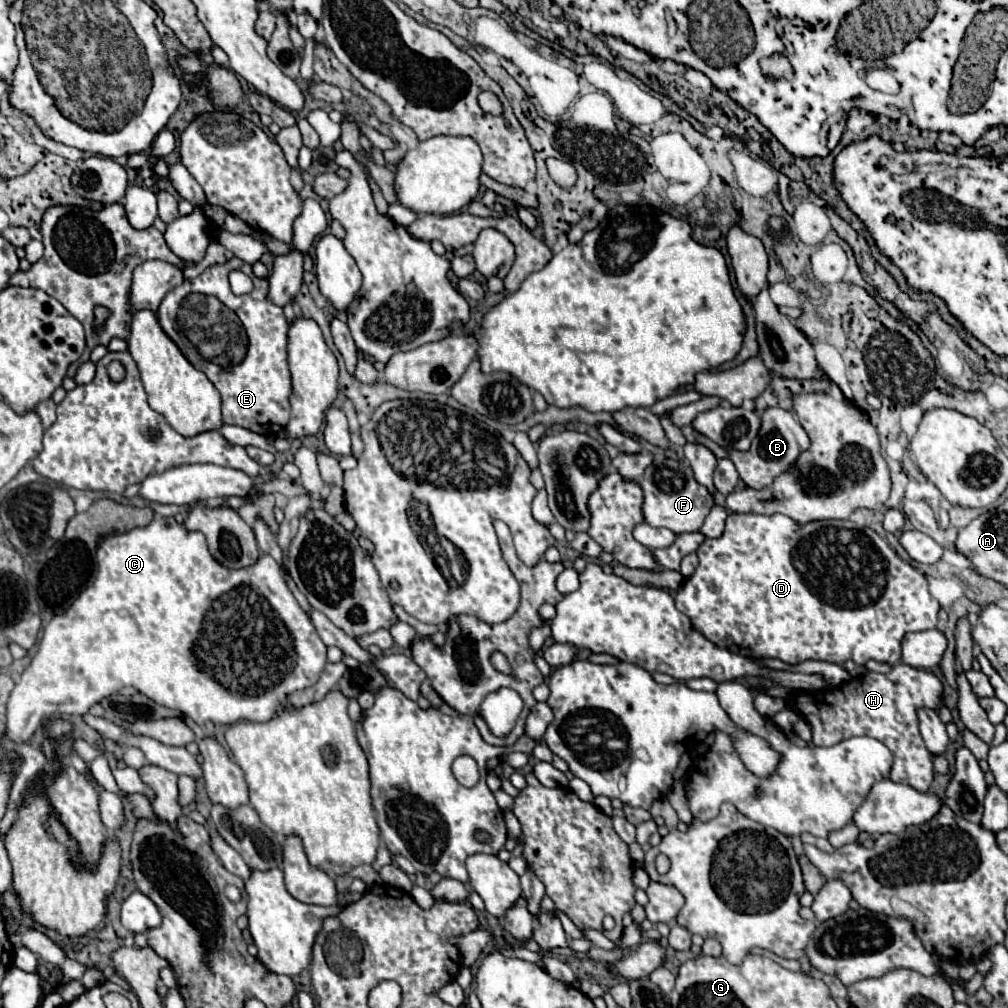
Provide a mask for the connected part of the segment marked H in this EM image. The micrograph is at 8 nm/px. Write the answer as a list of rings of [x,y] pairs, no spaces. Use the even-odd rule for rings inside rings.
[[[896,663],[888,673],[866,673],[864,677],[854,677],[840,687],[832,687],[822,693],[798,691],[790,699],[790,707],[804,715],[806,721],[812,725],[814,745],[834,747],[840,741],[856,735],[878,739],[894,755],[890,779],[894,783],[910,785],[918,791],[928,791],[934,767],[930,761],[930,751],[926,749],[918,731],[916,709],[938,709],[938,705],[942,703],[940,695],[942,683],[934,673]]]

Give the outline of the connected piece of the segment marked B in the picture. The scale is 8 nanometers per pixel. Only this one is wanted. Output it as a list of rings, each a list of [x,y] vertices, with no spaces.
[[[772,407],[772,409],[766,409],[762,413],[762,427],[758,431],[758,437],[752,441],[752,447],[748,451],[728,449],[728,457],[736,465],[740,479],[748,487],[760,491],[764,487],[770,487],[778,475],[792,469],[796,465],[798,455],[802,451],[806,451],[808,447],[810,447],[810,439],[806,435],[806,431],[802,429],[800,421],[796,421],[796,417],[790,411]]]

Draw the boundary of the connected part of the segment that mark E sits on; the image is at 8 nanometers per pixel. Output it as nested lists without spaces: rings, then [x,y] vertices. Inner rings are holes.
[[[232,257],[228,263],[224,265],[210,265],[208,269],[204,269],[198,277],[184,281],[184,285],[172,289],[162,305],[158,307],[158,317],[162,321],[162,329],[166,329],[168,337],[184,351],[185,357],[198,370],[204,371],[206,377],[214,383],[214,387],[220,391],[222,395],[222,417],[224,423],[228,425],[240,425],[244,429],[250,429],[254,433],[264,433],[266,437],[276,435],[278,431],[282,431],[288,425],[290,419],[290,403],[288,397],[292,393],[292,385],[290,385],[290,373],[288,373],[288,361],[286,361],[286,317],[282,307],[278,307],[276,303],[272,303],[268,299],[268,279],[256,277],[252,271],[250,263],[244,263],[238,257]],[[232,269],[240,269],[244,271],[252,281],[254,281],[254,289],[246,295],[234,295],[230,291],[228,285],[228,273]],[[188,293],[206,293],[206,295],[214,295],[218,297],[226,307],[230,307],[238,319],[242,321],[246,333],[248,333],[248,351],[246,357],[238,363],[232,365],[228,369],[204,359],[198,353],[198,349],[188,341],[186,335],[182,335],[176,329],[176,321],[178,321],[178,309],[182,299]]]

